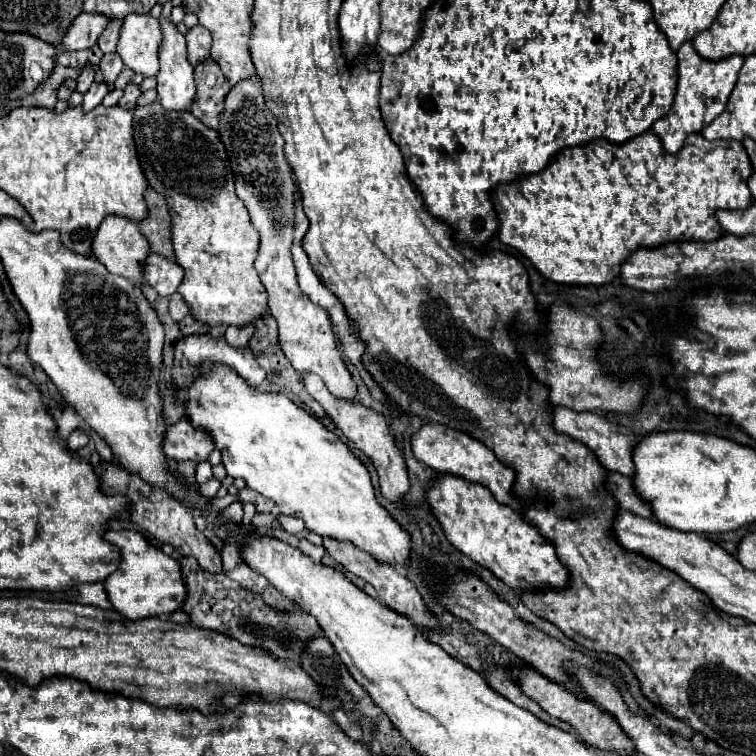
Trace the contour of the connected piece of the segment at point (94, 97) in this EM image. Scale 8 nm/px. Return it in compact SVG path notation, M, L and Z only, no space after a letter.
M92 83L92 87L88 89L88 93L84 93L84 111L92 111L96 105L100 105L100 101L104 99L104 95L108 93L106 83Z

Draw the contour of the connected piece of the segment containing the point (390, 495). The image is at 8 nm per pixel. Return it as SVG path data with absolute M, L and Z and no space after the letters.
M304 373L304 387L306 391L326 409L328 417L334 421L334 425L346 435L346 439L350 443L356 445L356 449L360 449L374 465L376 473L378 473L378 485L380 485L380 493L382 497L386 497L388 501L396 503L398 507L402 507L402 501L404 501L404 495L408 493L410 489L410 481L408 481L408 471L406 471L406 463L404 463L404 457L400 453L400 449L396 447L394 443L394 437L390 433L390 427L388 427L388 421L384 419L384 415L380 415L378 411L374 409L368 409L364 407L362 403L358 401L342 401L338 397L334 397L332 393L328 393L326 385L320 381L320 377L312 375L312 373Z

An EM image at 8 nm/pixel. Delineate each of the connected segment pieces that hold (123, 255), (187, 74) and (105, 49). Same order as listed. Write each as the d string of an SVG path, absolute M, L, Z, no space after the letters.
M106 217L96 231L96 241L92 241L92 255L100 263L104 263L110 273L122 275L136 285L144 285L144 277L140 273L142 273L142 265L148 253L150 253L148 239L140 233L138 223L128 221L126 217Z
M160 19L162 29L162 45L158 51L160 71L158 79L158 99L164 109L172 111L186 111L192 105L196 95L194 85L194 67L186 59L186 39L176 29L170 19Z
M110 19L104 33L98 39L98 45L102 49L102 53L112 53L116 51L116 43L118 43L118 33L120 33L122 21L120 19Z

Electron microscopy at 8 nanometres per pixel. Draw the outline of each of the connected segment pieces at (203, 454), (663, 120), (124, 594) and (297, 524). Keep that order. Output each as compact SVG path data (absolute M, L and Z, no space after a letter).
M180 419L178 423L174 423L166 429L162 449L164 449L166 457L176 463L180 463L180 461L202 463L212 453L214 443L206 431L194 429L188 419Z
M686 41L676 55L678 55L678 89L672 109L652 125L652 131L662 139L664 149L668 153L678 153L684 145L684 139L690 133L700 133L704 125L712 123L724 111L744 61L742 55L732 55L720 61L708 61L696 53L692 41Z
M108 529L102 537L120 551L118 569L104 581L108 599L118 613L128 619L144 619L156 615L170 615L182 605L182 601L186 599L186 587L182 581L180 563L176 559L164 555L158 547L148 543L142 533L134 529Z
M280 515L280 517L278 517L278 521L280 521L280 525L282 525L282 527L284 527L288 533L302 535L302 533L306 531L304 523L302 523L300 519L296 519L296 517L284 517L284 515Z

